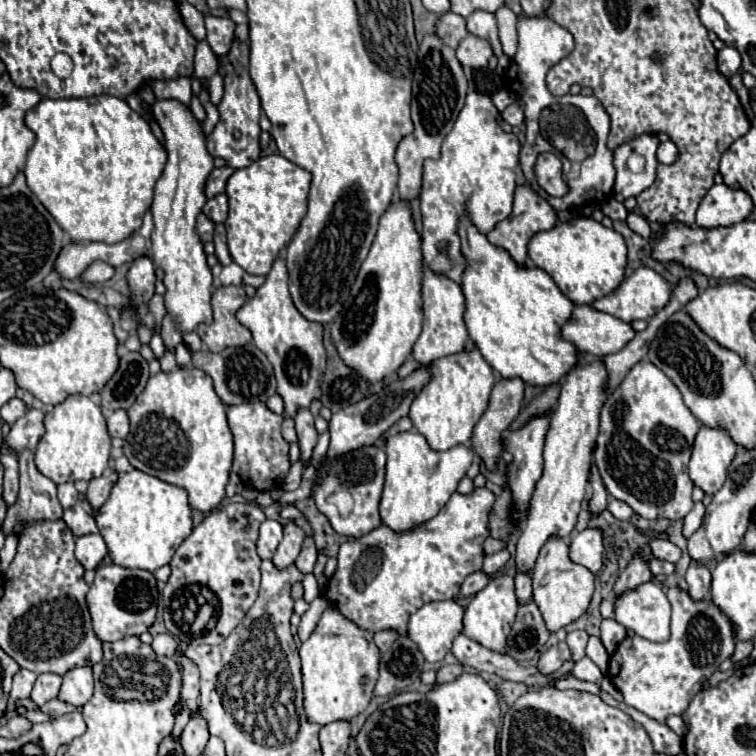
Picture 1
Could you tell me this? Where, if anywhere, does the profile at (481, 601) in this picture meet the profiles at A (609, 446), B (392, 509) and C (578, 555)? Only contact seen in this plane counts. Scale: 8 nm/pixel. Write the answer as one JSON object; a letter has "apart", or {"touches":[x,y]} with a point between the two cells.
{"A":"apart","B":"apart","C":"apart"}

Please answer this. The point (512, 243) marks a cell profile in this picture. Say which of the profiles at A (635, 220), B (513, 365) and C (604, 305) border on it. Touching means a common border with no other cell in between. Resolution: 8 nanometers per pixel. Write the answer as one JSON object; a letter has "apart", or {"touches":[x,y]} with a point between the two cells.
{"A":"apart","B":{"touches":[507,252]},"C":"apart"}

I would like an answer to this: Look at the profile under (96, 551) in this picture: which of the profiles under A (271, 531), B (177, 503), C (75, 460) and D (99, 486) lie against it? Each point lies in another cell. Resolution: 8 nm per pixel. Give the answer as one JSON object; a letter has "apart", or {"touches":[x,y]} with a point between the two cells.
{"A":"apart","B":{"touches":[104,541]},"C":"apart","D":"apart"}

